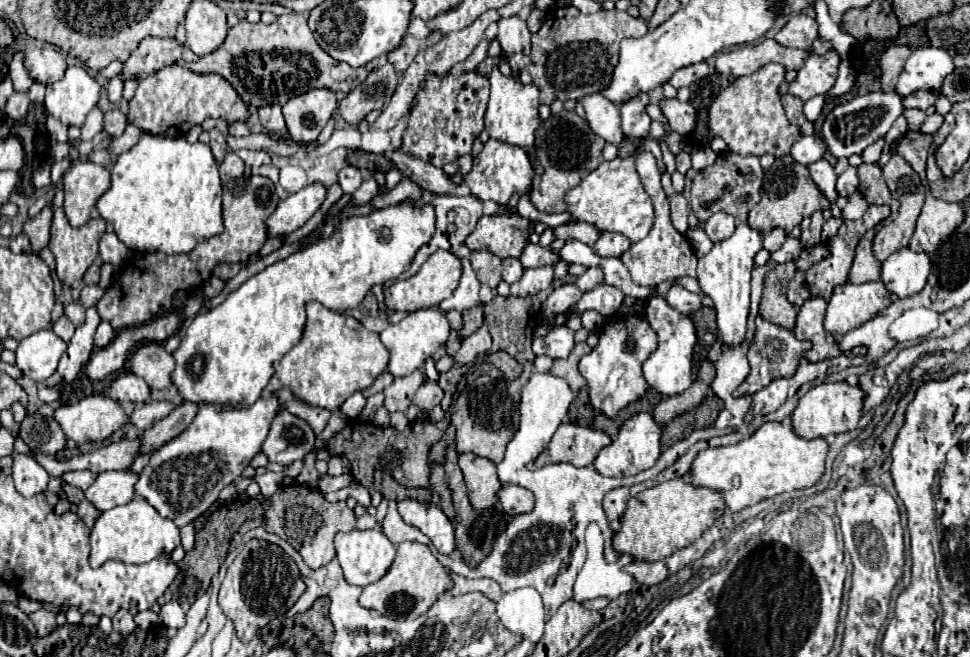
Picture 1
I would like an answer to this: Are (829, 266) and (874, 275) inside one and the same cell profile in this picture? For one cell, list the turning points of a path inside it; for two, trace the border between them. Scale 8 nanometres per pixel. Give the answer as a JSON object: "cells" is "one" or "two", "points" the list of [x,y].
{"cells":"two","points":[[848,282],[848,275],[854,260],[855,250],[858,246],[858,241],[860,240],[860,237],[863,237],[871,228],[874,228]]}

